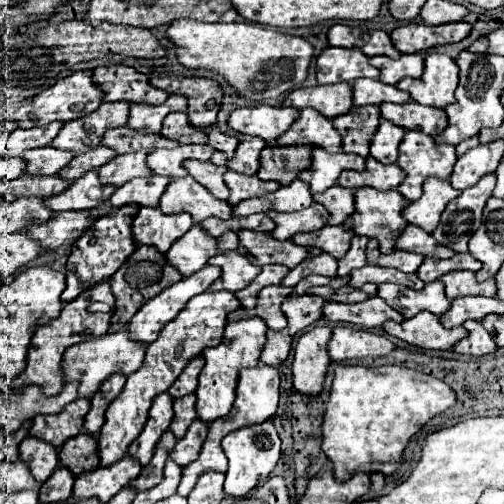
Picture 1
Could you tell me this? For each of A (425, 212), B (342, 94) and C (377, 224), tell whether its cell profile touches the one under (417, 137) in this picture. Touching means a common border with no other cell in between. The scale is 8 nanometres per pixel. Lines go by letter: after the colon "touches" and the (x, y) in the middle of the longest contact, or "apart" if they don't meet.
A: touches (423, 183)
B: apart
C: touches (403, 195)

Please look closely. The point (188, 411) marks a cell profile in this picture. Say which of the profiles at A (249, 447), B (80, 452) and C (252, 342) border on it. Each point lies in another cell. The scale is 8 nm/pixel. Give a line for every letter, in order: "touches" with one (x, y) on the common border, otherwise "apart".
A: apart
B: apart
C: touches (195, 403)

